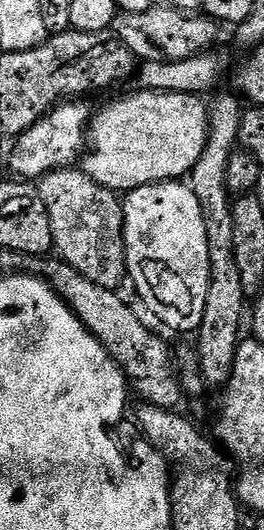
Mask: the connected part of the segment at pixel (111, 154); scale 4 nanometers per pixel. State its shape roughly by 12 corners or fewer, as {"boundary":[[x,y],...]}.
{"boundary":[[138,89],[93,116],[84,170],[129,193],[182,181],[210,112]]}

